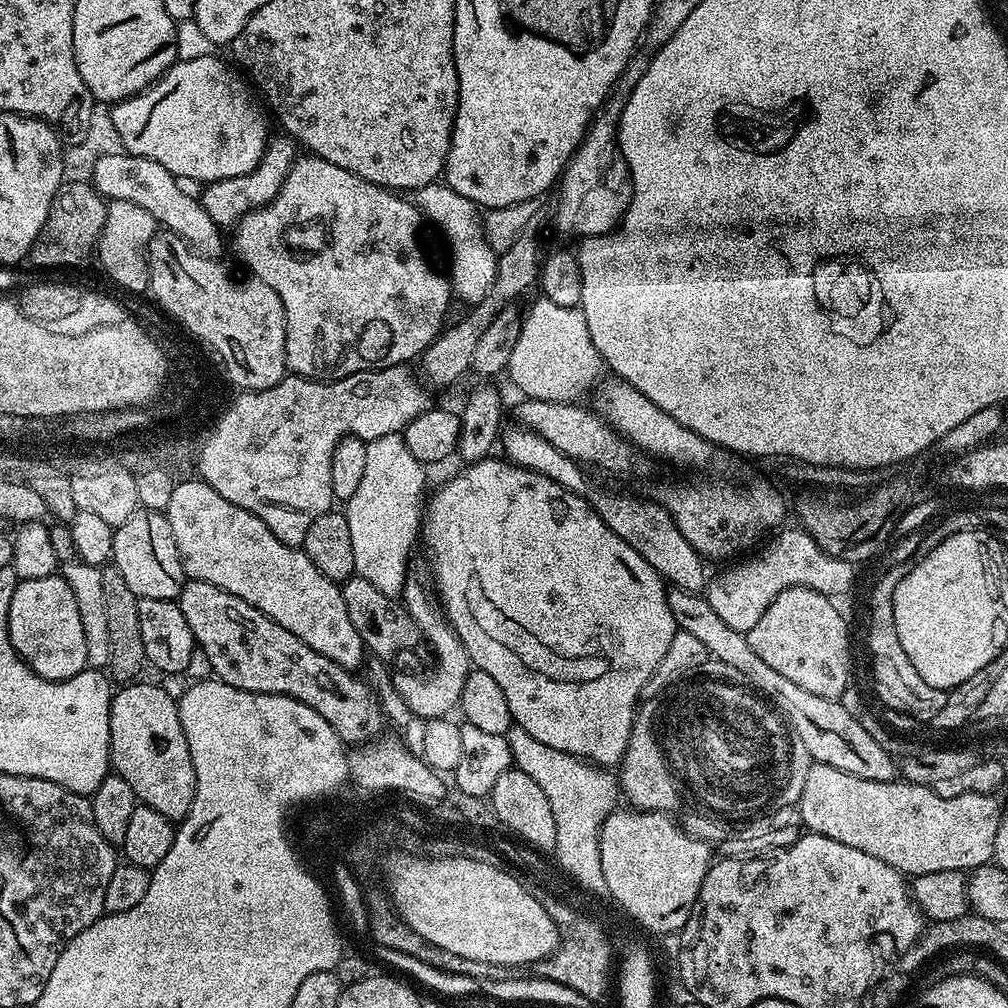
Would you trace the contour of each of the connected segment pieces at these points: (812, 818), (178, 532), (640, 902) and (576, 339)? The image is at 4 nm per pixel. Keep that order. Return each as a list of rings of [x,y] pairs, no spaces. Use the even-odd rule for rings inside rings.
[[[813,763],[806,774],[805,788],[800,796],[798,811],[800,811],[801,821],[799,820],[799,823],[809,832],[817,832],[826,838],[834,838],[834,842],[843,842],[846,846],[854,846],[854,850],[862,850],[866,854],[874,854],[874,858],[882,858],[882,862],[894,866],[899,872],[905,873],[909,877],[914,877],[930,874],[934,870],[971,870],[989,863],[996,854],[996,835],[998,834],[998,826],[1002,815],[1002,809],[1000,809],[1000,804],[996,799],[995,795],[987,792],[971,792],[970,794],[962,794],[958,798],[942,798],[938,794],[934,794],[929,788],[923,788],[917,784],[909,784],[900,778],[887,780],[886,782],[874,782],[873,780],[854,778],[842,770],[834,770],[834,766]]]
[[[199,478],[173,483],[170,494],[170,506],[167,513],[170,530],[174,530],[174,542],[178,542],[178,554],[182,558],[184,574],[188,580],[210,582],[210,586],[218,586],[262,610],[278,626],[290,630],[294,638],[302,638],[310,650],[318,650],[330,662],[338,662],[338,666],[349,670],[359,669],[359,664],[366,657],[366,649],[358,630],[354,630],[354,622],[350,622],[350,614],[346,614],[346,602],[342,602],[341,585],[326,578],[314,562],[304,553],[303,547],[282,542],[250,510],[242,510],[234,506],[218,490],[214,490]]]
[[[627,811],[612,812],[600,828],[598,850],[602,858],[602,874],[606,877],[607,895],[613,896],[617,906],[630,919],[637,920],[645,928],[640,927],[645,933],[679,933],[692,917],[692,908],[696,904],[698,890],[702,890],[702,882],[714,860],[713,849],[707,840],[692,836],[677,821],[675,824],[668,812]]]
[[[537,298],[532,305],[522,312],[524,321],[518,334],[518,342],[514,342],[514,350],[510,350],[510,358],[506,376],[512,379],[512,384],[521,393],[521,397],[530,400],[545,400],[546,402],[562,402],[574,404],[583,401],[584,395],[591,393],[602,379],[602,361],[594,342],[590,342],[590,326],[586,326],[586,314],[577,306],[566,308],[554,302]]]

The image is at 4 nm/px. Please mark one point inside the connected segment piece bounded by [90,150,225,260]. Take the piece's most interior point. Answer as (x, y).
(122, 176)

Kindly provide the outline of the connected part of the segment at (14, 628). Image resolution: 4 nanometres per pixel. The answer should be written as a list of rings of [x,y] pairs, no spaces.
[[[63,575],[19,581],[12,590],[8,629],[16,655],[42,678],[74,678],[74,674],[88,667],[86,634],[82,634],[78,602],[74,598],[74,590],[64,581]]]

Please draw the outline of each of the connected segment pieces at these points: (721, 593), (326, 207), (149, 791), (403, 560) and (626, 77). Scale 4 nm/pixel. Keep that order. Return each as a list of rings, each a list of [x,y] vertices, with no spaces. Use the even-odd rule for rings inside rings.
[[[796,526],[787,528],[777,531],[755,554],[733,563],[728,566],[733,568],[717,576],[715,573],[709,579],[706,589],[708,601],[726,626],[746,634],[758,623],[758,618],[766,614],[766,606],[770,606],[782,590],[809,588],[829,598],[844,596],[851,590],[853,565],[849,561],[827,556],[809,532]]]
[[[304,154],[292,165],[278,194],[268,204],[246,213],[234,226],[236,232],[236,252],[251,275],[266,282],[282,298],[284,321],[286,322],[286,362],[289,373],[306,376],[309,380],[341,380],[350,374],[371,372],[373,368],[389,368],[395,364],[412,362],[425,352],[436,341],[445,327],[448,316],[448,303],[454,300],[449,277],[440,273],[428,261],[424,248],[420,245],[421,211],[411,199],[403,200],[391,188],[383,188],[374,182],[366,182],[358,178],[358,174],[350,174],[350,170],[342,170],[342,166],[334,166],[334,162],[326,162],[311,154]]]
[[[128,682],[124,688],[112,697],[110,710],[110,764],[115,775],[126,778],[130,790],[134,790],[140,804],[158,810],[168,820],[179,822],[186,818],[190,806],[194,802],[196,775],[194,762],[190,758],[190,746],[186,746],[186,734],[182,730],[180,706],[175,695],[171,696],[164,688],[156,684],[140,684]]]
[[[396,433],[394,435],[383,435],[380,438],[376,438],[367,443],[366,450],[366,459],[365,459],[365,469],[362,474],[361,483],[358,486],[358,489],[355,490],[352,497],[345,503],[344,513],[349,523],[350,529],[350,542],[353,546],[354,553],[354,566],[356,570],[356,575],[364,578],[366,582],[373,583],[375,587],[382,594],[386,594],[387,597],[392,598],[393,600],[399,599],[404,592],[404,587],[407,584],[409,574],[408,570],[408,560],[410,558],[410,554],[412,552],[412,548],[416,542],[418,542],[420,531],[423,523],[423,509],[424,509],[424,498],[423,498],[423,490],[426,484],[426,468],[425,465],[422,465],[418,462],[416,458],[414,458],[414,454],[410,453],[410,450],[407,449],[405,440],[401,433]]]
[[[636,58],[624,69],[618,81],[621,96],[613,95],[593,119],[583,143],[568,161],[558,181],[560,193],[556,196],[556,228],[568,236],[604,236],[625,219],[628,203],[632,201],[632,178],[623,159],[618,158],[620,112],[624,108],[625,98],[642,78],[645,67],[645,61]]]

